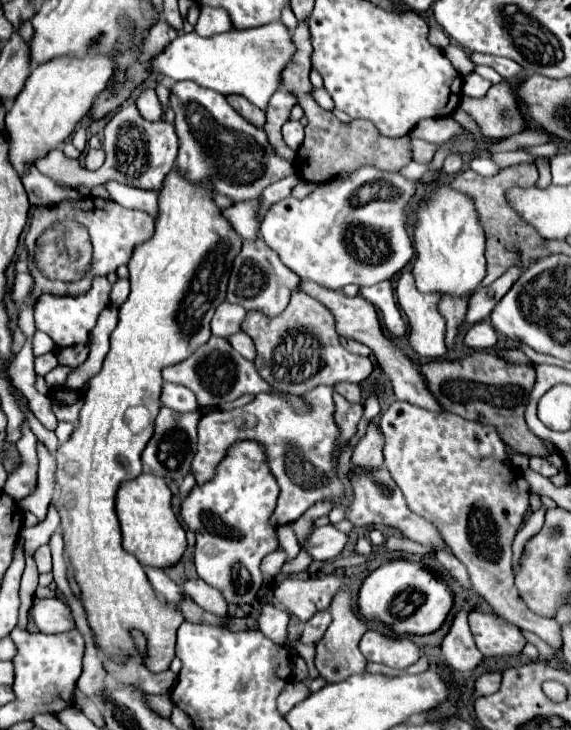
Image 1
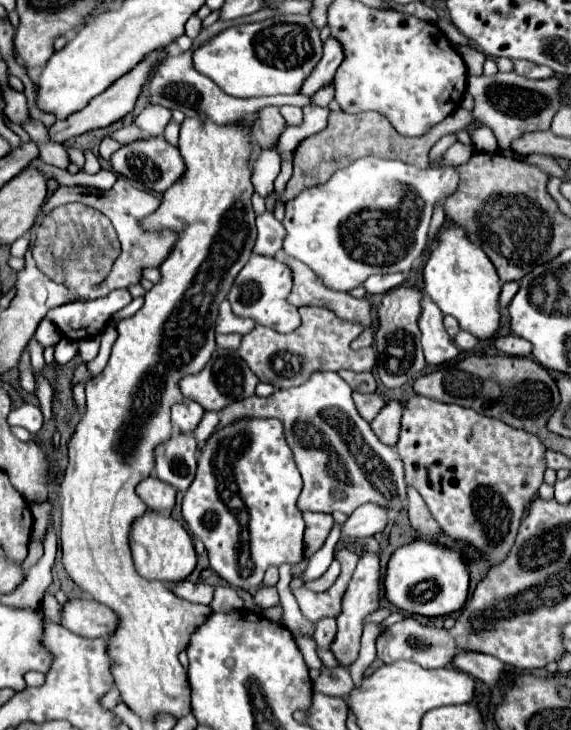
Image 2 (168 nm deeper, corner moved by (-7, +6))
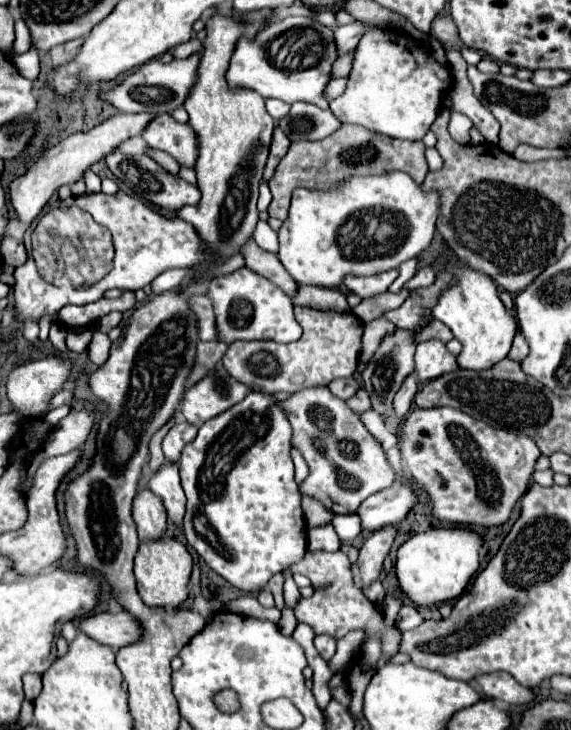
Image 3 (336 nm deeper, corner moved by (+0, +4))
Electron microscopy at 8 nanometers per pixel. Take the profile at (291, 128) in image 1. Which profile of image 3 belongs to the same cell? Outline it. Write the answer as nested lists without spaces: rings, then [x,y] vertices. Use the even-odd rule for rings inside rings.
[[[266,100],[266,110],[268,110],[268,114],[270,114],[274,120],[280,120],[282,116],[288,114],[290,106],[288,106],[286,102],[282,102],[282,100]]]

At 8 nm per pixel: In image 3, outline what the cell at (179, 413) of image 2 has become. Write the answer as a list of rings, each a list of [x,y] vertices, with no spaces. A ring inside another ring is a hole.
[[[178,420],[176,426],[166,434],[166,438],[162,442],[162,450],[166,454],[166,462],[178,464],[184,446],[190,444],[196,438],[196,432],[198,432],[196,426],[190,426],[186,420]]]

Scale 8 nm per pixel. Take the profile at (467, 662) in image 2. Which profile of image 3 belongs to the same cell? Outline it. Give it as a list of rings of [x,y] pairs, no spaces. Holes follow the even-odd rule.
[[[494,672],[494,674],[484,674],[474,678],[474,686],[482,690],[486,698],[494,700],[504,700],[508,704],[528,704],[536,698],[536,694],[528,688],[522,688],[510,674]]]

